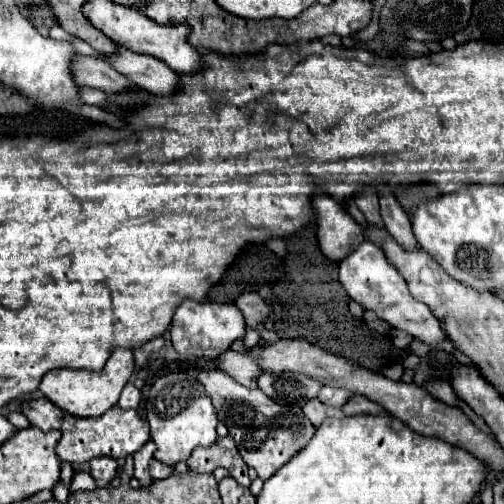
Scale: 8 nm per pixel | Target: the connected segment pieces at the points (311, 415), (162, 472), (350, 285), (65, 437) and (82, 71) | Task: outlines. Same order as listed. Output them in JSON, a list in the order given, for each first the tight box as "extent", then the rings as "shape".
[{"extent":[304,398,344,428],"shape":[[[316,398],[306,402],[304,404],[304,416],[318,428],[322,424],[324,418],[344,418],[344,412],[340,408],[334,408],[334,406],[326,406],[322,402],[318,402]]]},{"extent":[150,460,172,480],"shape":[[[150,460],[150,476],[152,476],[152,480],[164,480],[164,478],[168,478],[172,474],[172,466],[166,466],[166,464],[162,464],[162,462],[158,462],[158,460]]]},{"extent":[340,242,444,348],"shape":[[[364,242],[356,252],[352,252],[346,260],[342,260],[340,284],[344,286],[348,296],[356,300],[364,310],[374,310],[378,318],[392,324],[394,328],[414,334],[416,338],[430,344],[432,348],[436,348],[444,340],[444,332],[438,320],[434,318],[434,314],[430,312],[430,308],[410,294],[406,280],[402,280],[398,270],[388,262],[386,252],[380,246],[372,242]]]},{"extent":[22,398,150,464],"shape":[[[36,398],[36,400],[24,400],[22,402],[22,414],[28,418],[32,426],[38,426],[40,430],[60,430],[62,438],[56,446],[56,454],[60,460],[70,464],[84,464],[98,456],[110,456],[110,458],[126,458],[134,452],[138,452],[148,440],[150,430],[148,424],[136,414],[136,410],[122,410],[118,406],[110,408],[104,416],[98,418],[78,418],[56,404],[52,404],[48,398]]]},{"extent":[72,56,128,94],"shape":[[[76,56],[72,64],[72,76],[80,86],[90,86],[104,90],[106,94],[116,94],[128,88],[126,76],[118,74],[110,64],[92,56]]]}]

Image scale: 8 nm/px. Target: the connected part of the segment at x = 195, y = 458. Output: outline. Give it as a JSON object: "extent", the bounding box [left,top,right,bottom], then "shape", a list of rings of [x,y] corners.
{"extent":[186,436,250,488],"shape":[[[230,436],[218,438],[212,446],[208,448],[196,448],[190,458],[186,460],[188,470],[194,474],[202,472],[214,472],[216,468],[226,468],[230,476],[244,488],[250,486],[248,478],[248,466],[246,462],[238,456],[238,448]]]}

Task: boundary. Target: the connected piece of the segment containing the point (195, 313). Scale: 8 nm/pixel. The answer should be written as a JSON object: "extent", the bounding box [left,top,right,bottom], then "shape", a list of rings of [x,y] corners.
{"extent":[170,300,246,358],"shape":[[[184,300],[172,318],[170,338],[178,354],[200,356],[200,358],[218,358],[222,352],[230,348],[230,344],[238,338],[244,338],[246,322],[242,312],[234,304],[216,304],[216,302],[192,302]]]}

